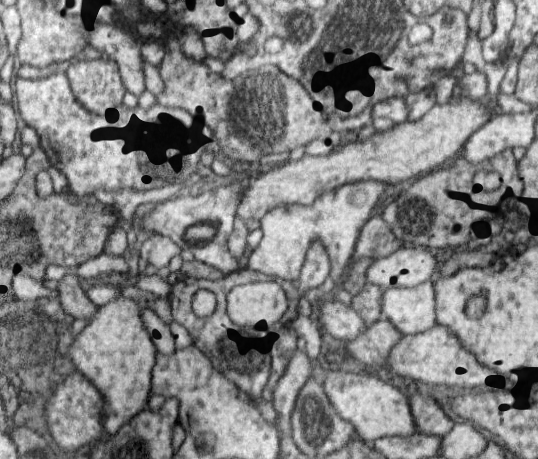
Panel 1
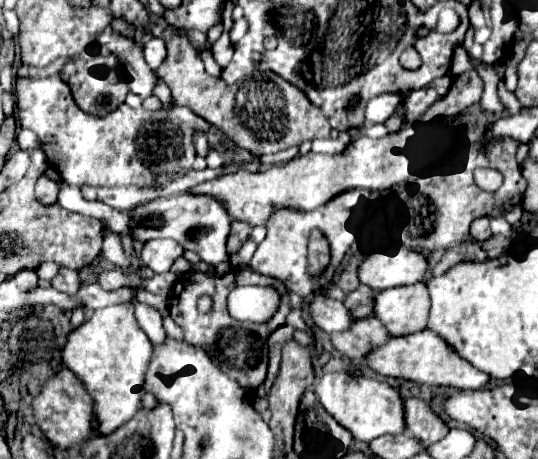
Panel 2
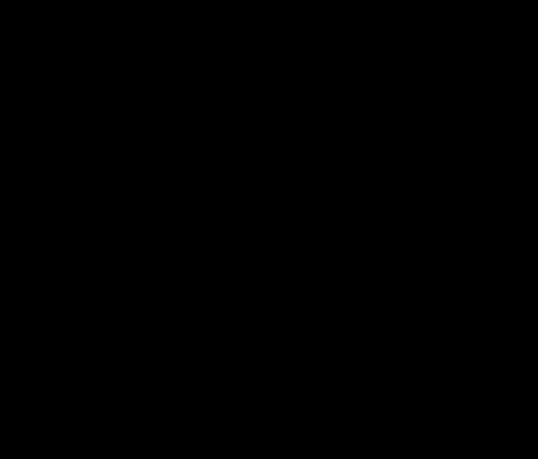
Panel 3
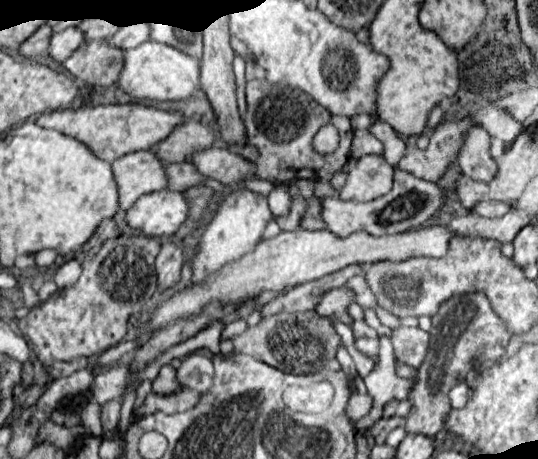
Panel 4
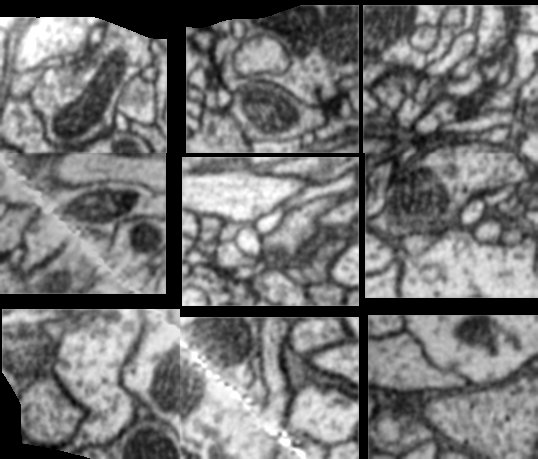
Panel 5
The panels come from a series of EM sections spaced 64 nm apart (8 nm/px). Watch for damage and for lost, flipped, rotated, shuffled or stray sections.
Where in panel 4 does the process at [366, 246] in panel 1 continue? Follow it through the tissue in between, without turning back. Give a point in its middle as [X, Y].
[168, 262]

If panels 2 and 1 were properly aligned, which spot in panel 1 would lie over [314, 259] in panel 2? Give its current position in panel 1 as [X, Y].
[314, 259]

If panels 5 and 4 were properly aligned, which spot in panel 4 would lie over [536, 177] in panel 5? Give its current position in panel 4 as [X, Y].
[13, 321]

